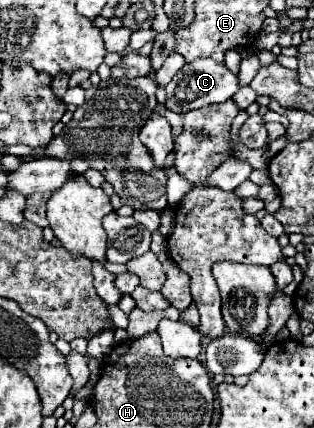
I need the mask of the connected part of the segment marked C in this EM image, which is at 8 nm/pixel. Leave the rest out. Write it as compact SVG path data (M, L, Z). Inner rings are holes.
M197 58L195 62L187 62L175 76L173 80L165 86L167 90L167 100L165 106L171 108L173 112L185 112L185 110L195 110L203 108L207 104L219 104L229 98L241 88L239 76L233 74L223 62L213 62L213 58Z

